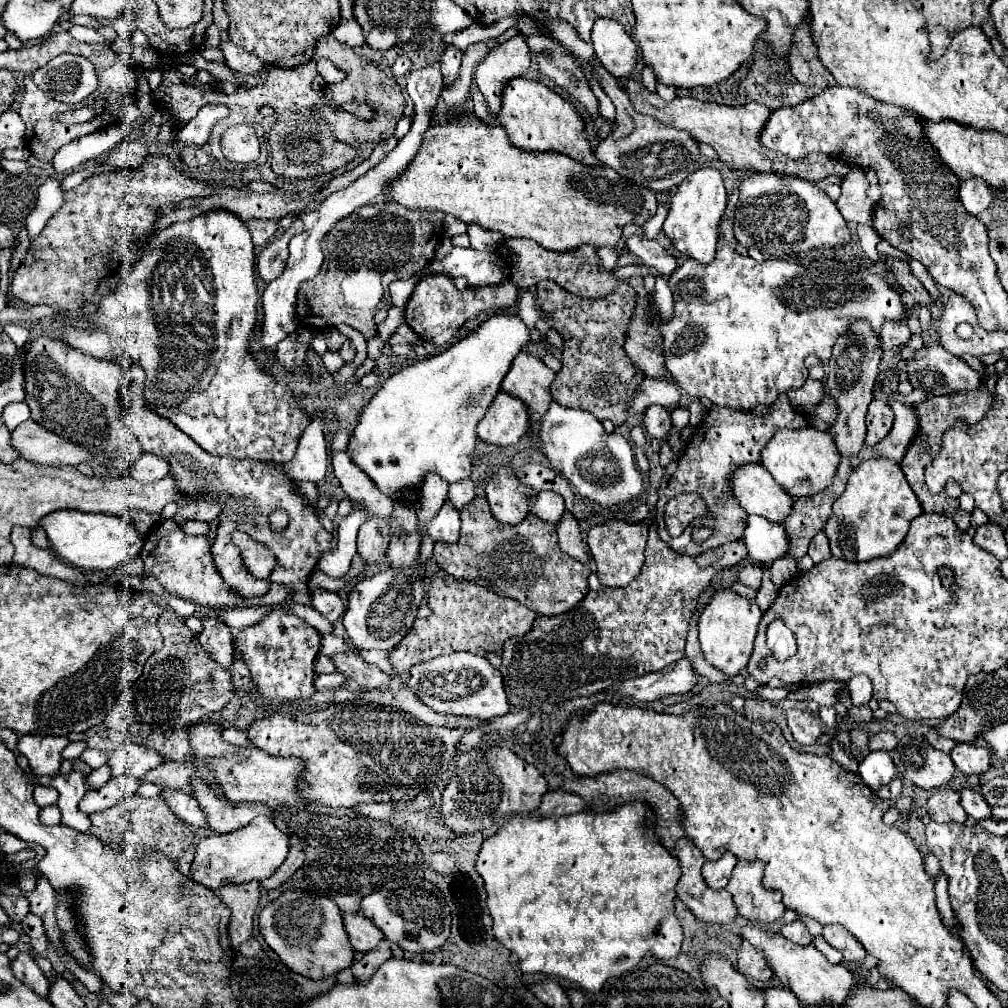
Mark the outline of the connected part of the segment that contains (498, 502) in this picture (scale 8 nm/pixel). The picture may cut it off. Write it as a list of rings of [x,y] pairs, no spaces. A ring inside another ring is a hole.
[[[504,464],[490,478],[486,486],[486,498],[492,508],[492,516],[502,526],[516,526],[528,516],[528,496],[534,490],[524,486],[514,470]]]

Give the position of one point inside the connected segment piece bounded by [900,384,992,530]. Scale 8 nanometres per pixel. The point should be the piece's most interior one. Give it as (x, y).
(936, 414)

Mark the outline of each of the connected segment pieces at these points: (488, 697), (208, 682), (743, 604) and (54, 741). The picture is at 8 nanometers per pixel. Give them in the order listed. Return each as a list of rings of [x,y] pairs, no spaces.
[[[470,652],[438,656],[436,660],[430,660],[430,664],[418,664],[412,668],[408,686],[426,706],[440,714],[460,714],[488,720],[504,716],[510,710],[500,670],[496,670],[486,658]]]
[[[164,610],[158,618],[158,628],[164,636],[164,646],[156,654],[152,654],[140,678],[118,698],[116,708],[122,712],[128,712],[132,716],[106,716],[106,732],[112,740],[126,740],[132,744],[142,744],[152,750],[156,750],[166,762],[188,762],[190,746],[188,746],[188,724],[200,722],[204,716],[210,714],[210,710],[222,710],[228,700],[234,694],[232,688],[232,676],[226,668],[216,664],[204,648],[200,648],[200,642],[196,640],[196,634],[180,620],[172,610]]]
[[[720,590],[718,594],[714,594],[698,620],[700,648],[708,664],[718,668],[726,676],[740,674],[750,662],[760,618],[762,618],[762,612],[756,606],[756,602],[742,598],[732,590]]]
[[[22,736],[18,752],[28,758],[36,776],[50,776],[60,770],[62,750],[70,744],[64,736]]]

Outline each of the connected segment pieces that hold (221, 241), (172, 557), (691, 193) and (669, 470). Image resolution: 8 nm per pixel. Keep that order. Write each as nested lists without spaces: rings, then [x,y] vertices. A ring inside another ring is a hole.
[[[208,210],[190,222],[174,222],[156,232],[148,240],[128,280],[116,292],[98,300],[96,306],[108,308],[108,315],[100,309],[98,320],[94,320],[96,326],[91,326],[104,330],[113,339],[118,354],[115,362],[140,364],[146,370],[144,396],[152,410],[172,420],[208,454],[286,462],[294,456],[310,420],[294,402],[292,390],[260,372],[254,358],[248,356],[250,336],[256,324],[256,302],[254,244],[248,226],[228,210]]]
[[[170,518],[162,520],[160,524],[156,524],[144,538],[144,546],[140,550],[140,560],[144,564],[144,570],[140,574],[128,574],[122,578],[122,584],[128,588],[134,588],[136,592],[142,592],[142,582],[148,576],[154,576],[162,588],[166,592],[170,592],[172,596],[178,598],[186,598],[192,600],[200,606],[208,606],[208,608],[232,608],[232,606],[268,606],[268,604],[278,604],[284,602],[288,596],[288,590],[280,584],[270,586],[268,594],[264,598],[258,600],[244,600],[240,596],[236,596],[236,592],[232,592],[228,588],[228,584],[224,584],[222,576],[216,572],[212,556],[210,556],[210,540],[206,536],[190,536],[184,534],[184,530]]]
[[[704,168],[692,172],[680,186],[678,192],[670,200],[670,212],[664,222],[664,232],[672,240],[678,252],[708,264],[714,260],[716,254],[716,242],[718,242],[718,224],[726,208],[726,188],[724,188],[724,178],[720,170],[714,168]]]
[[[780,396],[780,400],[770,408],[770,412],[762,418],[752,416],[750,412],[744,410],[734,410],[734,408],[722,408],[722,406],[712,406],[708,410],[708,416],[702,420],[702,424],[696,428],[694,436],[690,438],[684,454],[670,462],[664,468],[664,480],[660,488],[660,496],[656,502],[656,524],[658,524],[658,536],[678,554],[688,554],[688,556],[698,556],[710,548],[722,546],[726,542],[734,542],[742,536],[744,532],[744,516],[748,516],[734,500],[732,496],[732,482],[730,474],[742,464],[742,462],[760,462],[760,452],[762,448],[770,442],[776,430],[780,428],[804,428],[806,426],[806,416],[802,412],[796,412],[788,396]],[[682,492],[696,492],[702,496],[706,502],[710,514],[696,518],[678,538],[668,536],[664,528],[664,504]],[[694,528],[714,528],[716,532],[706,540],[706,542],[694,542],[692,540],[692,530]]]

